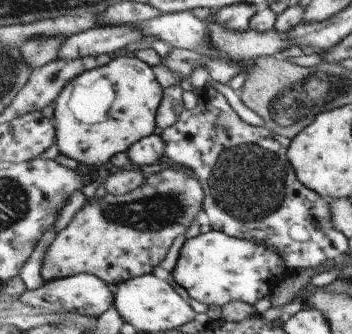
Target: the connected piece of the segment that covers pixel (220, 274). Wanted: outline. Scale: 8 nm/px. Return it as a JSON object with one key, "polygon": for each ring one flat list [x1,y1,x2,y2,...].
{"polygon":[[207,230,185,241,183,254,171,274,193,299,221,307,231,300,257,304,257,300,270,296,273,288,290,272,275,249,229,236,223,231]]}

